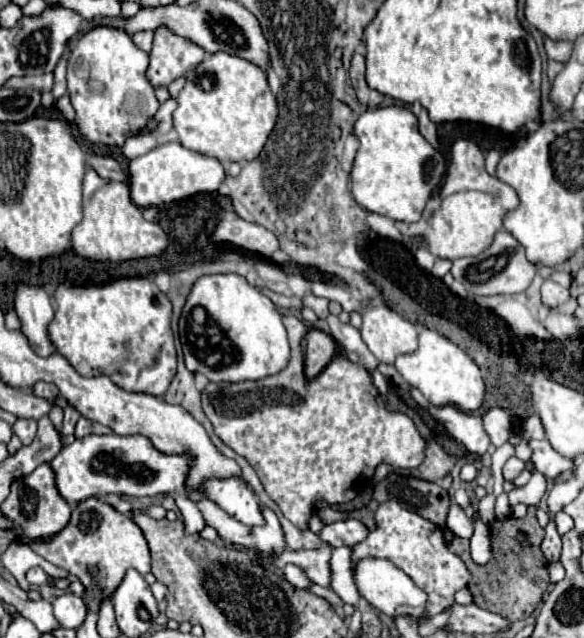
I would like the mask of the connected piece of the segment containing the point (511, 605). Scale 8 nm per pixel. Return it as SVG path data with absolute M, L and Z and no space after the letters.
M535 508L523 518L507 516L505 520L495 520L491 524L493 534L493 562L487 566L477 566L469 556L469 540L455 536L449 544L449 550L465 562L467 570L471 572L471 582L467 584L469 592L473 594L473 602L489 612L495 612L507 620L521 620L533 614L537 604L541 602L543 592L549 586L547 574L547 560L543 558L539 546L545 538L545 530L539 526L535 518Z

